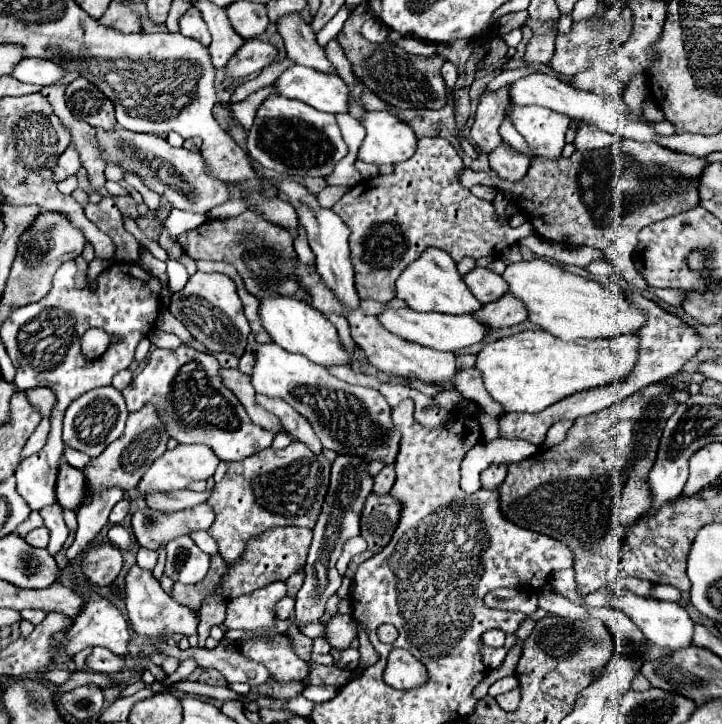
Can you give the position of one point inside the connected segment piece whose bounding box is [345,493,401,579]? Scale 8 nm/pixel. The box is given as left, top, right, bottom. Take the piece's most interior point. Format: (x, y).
(379, 519)

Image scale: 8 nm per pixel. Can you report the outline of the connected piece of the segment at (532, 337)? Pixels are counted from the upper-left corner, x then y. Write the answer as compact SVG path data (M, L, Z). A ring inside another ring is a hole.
M521 331L497 341L485 343L477 353L475 369L481 371L483 385L507 413L539 413L575 391L619 383L635 365L639 339L621 335L613 339L577 339L563 341L547 331Z

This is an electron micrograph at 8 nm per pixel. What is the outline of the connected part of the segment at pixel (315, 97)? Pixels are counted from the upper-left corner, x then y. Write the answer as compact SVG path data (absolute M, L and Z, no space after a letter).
M291 65L273 83L277 93L299 99L325 113L347 111L349 89L339 75L325 75L315 69Z

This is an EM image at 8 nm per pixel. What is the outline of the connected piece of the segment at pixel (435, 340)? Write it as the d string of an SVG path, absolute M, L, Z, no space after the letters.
M385 307L379 315L377 315L379 323L393 335L419 343L423 347L431 347L435 351L457 351L463 347L469 347L473 343L479 343L485 339L487 335L487 327L479 321L473 319L473 315L445 315L445 313L419 313L413 311L409 307L401 307L401 309L391 309Z

